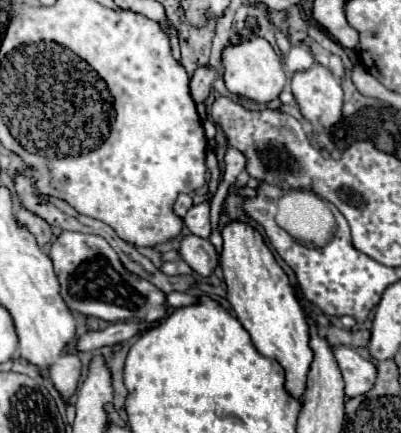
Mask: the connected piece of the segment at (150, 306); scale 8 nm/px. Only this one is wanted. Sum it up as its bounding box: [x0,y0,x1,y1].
[53,231,167,323]

